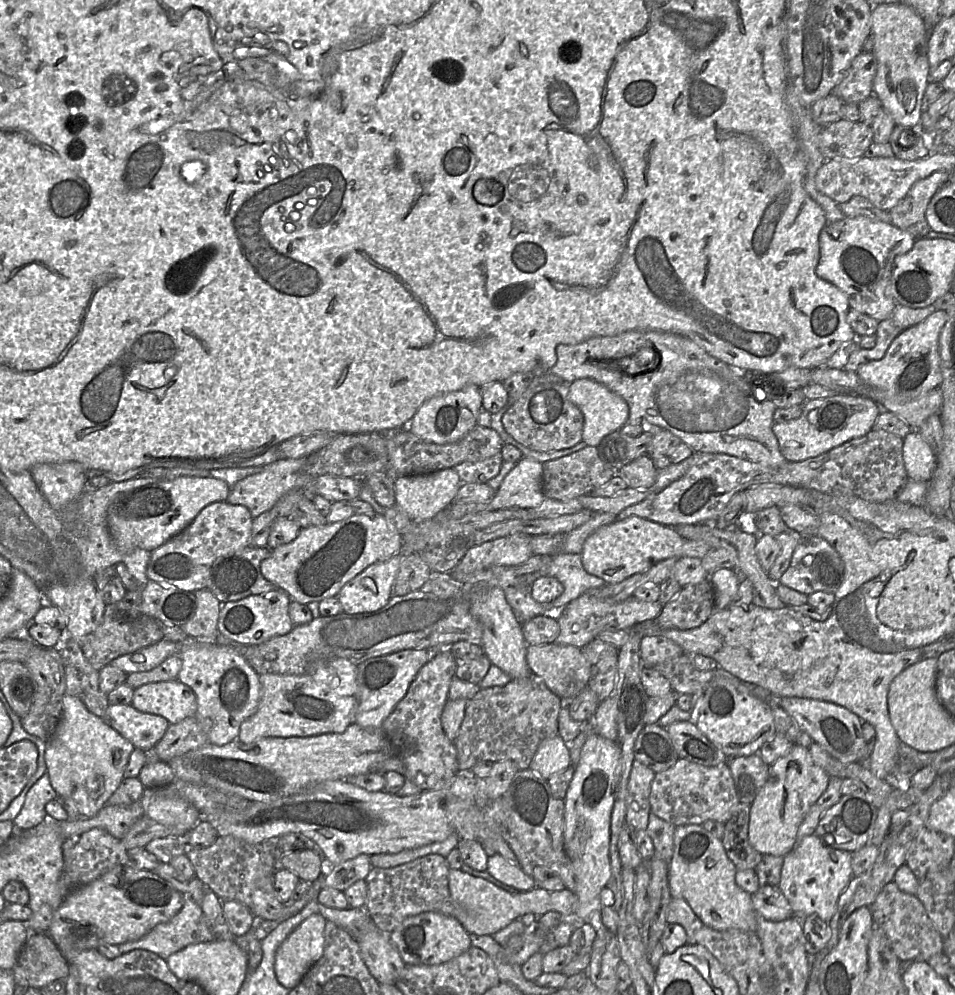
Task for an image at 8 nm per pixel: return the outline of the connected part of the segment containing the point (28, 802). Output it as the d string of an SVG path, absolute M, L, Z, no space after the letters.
M46 772L28 791L23 807L13 823L17 830L27 830L40 824L47 813L45 805L57 798Z

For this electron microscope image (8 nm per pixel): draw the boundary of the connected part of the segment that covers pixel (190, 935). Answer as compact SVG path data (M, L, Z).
M184 896L179 912L169 921L160 923L139 940L118 945L122 954L135 949L148 950L164 960L191 944L216 940L201 907Z

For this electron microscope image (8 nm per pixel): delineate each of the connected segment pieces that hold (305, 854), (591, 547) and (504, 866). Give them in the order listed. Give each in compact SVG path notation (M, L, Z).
M298 850L283 854L279 867L288 869L307 882L314 882L321 874L322 856L316 851Z
M630 517L595 531L584 542L580 557L587 573L602 579L606 584L617 584L634 574L647 571L662 560L682 557L701 559L710 550L711 547L702 541L683 539L674 527Z
M497 853L488 857L486 871L498 881L518 892L527 892L536 887L533 877L525 874L519 867Z

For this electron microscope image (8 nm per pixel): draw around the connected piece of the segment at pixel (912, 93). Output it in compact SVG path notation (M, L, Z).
M897 2L894 4L881 3L871 12L871 35L873 36L873 52L877 69L873 80L873 94L877 96L882 104L882 108L888 112L896 126L918 129L924 107L924 92L928 85L928 75L930 72L927 41L930 28L927 27L921 16L910 6Z

